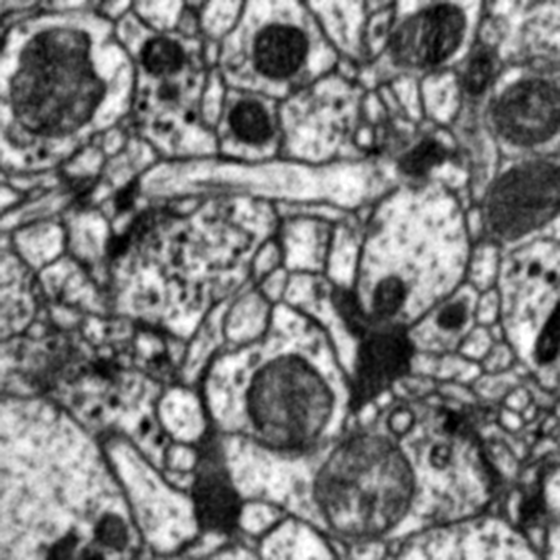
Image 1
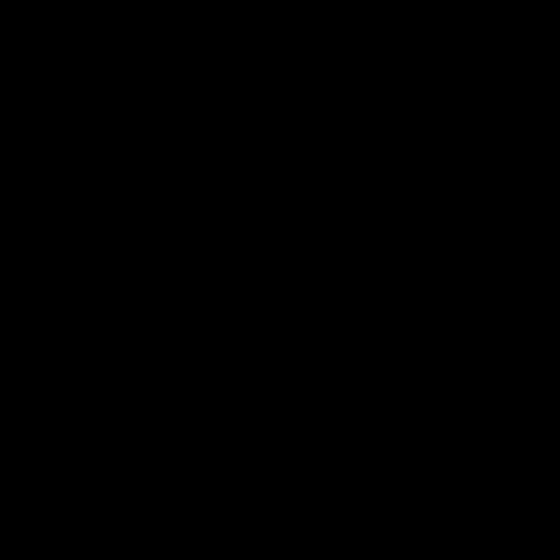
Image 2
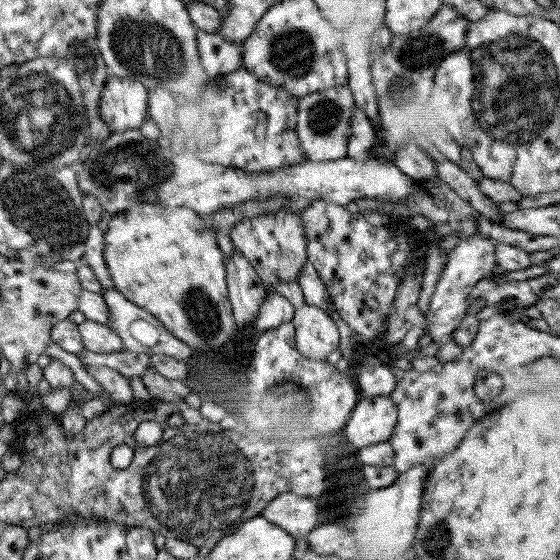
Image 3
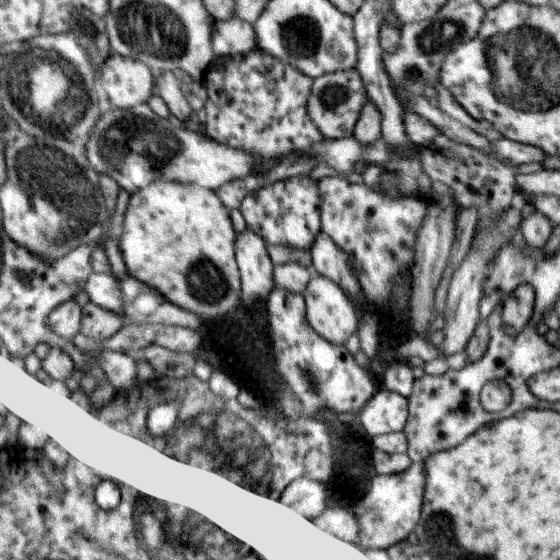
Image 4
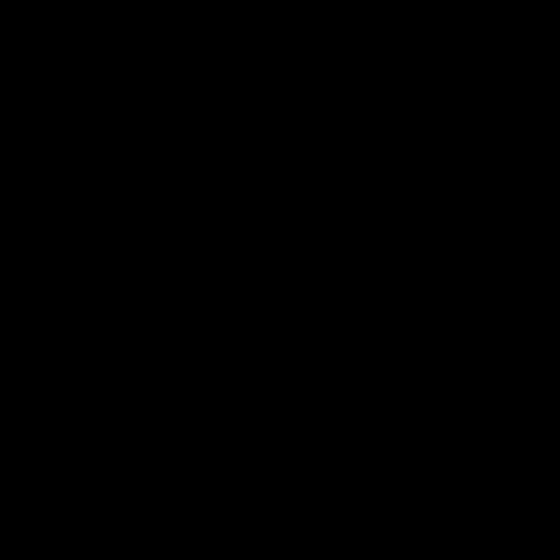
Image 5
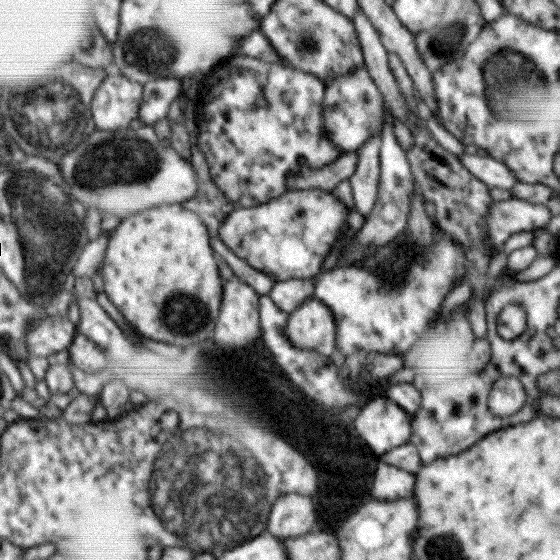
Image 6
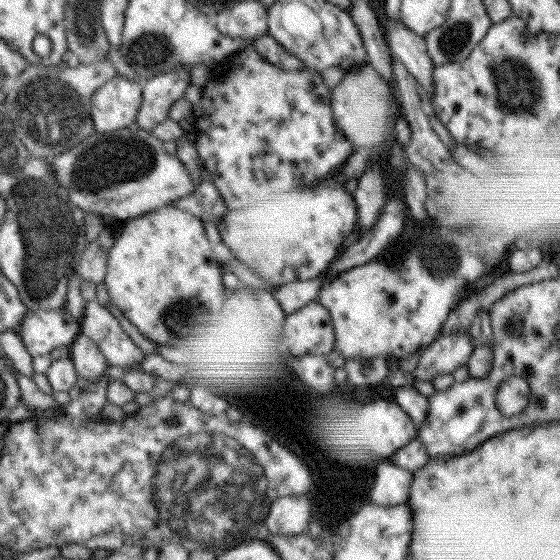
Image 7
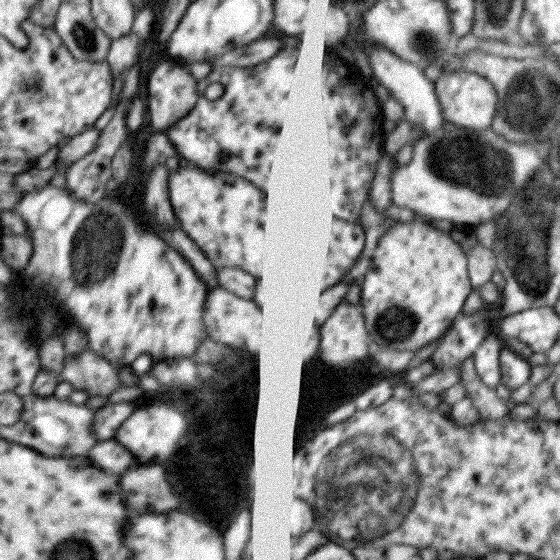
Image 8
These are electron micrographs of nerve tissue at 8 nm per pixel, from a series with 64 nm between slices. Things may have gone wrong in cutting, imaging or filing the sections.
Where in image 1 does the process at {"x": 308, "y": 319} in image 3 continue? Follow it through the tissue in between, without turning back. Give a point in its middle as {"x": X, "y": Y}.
{"x": 248, "y": 318}

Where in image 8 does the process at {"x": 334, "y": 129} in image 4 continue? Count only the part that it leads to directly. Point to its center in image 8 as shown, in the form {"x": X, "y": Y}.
{"x": 171, "y": 97}

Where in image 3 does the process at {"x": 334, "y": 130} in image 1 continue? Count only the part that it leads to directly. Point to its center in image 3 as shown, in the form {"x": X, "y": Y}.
{"x": 245, "y": 123}

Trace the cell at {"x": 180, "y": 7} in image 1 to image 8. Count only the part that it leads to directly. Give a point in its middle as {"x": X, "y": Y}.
{"x": 110, "y": 7}

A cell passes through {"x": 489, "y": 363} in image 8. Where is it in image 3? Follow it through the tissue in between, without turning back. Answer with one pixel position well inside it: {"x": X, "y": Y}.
{"x": 99, "y": 338}

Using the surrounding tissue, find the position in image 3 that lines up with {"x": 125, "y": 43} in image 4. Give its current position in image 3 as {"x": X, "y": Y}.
{"x": 124, "y": 65}

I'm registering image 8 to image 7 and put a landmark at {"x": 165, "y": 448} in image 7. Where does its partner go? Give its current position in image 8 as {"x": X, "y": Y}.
{"x": 411, "y": 447}

